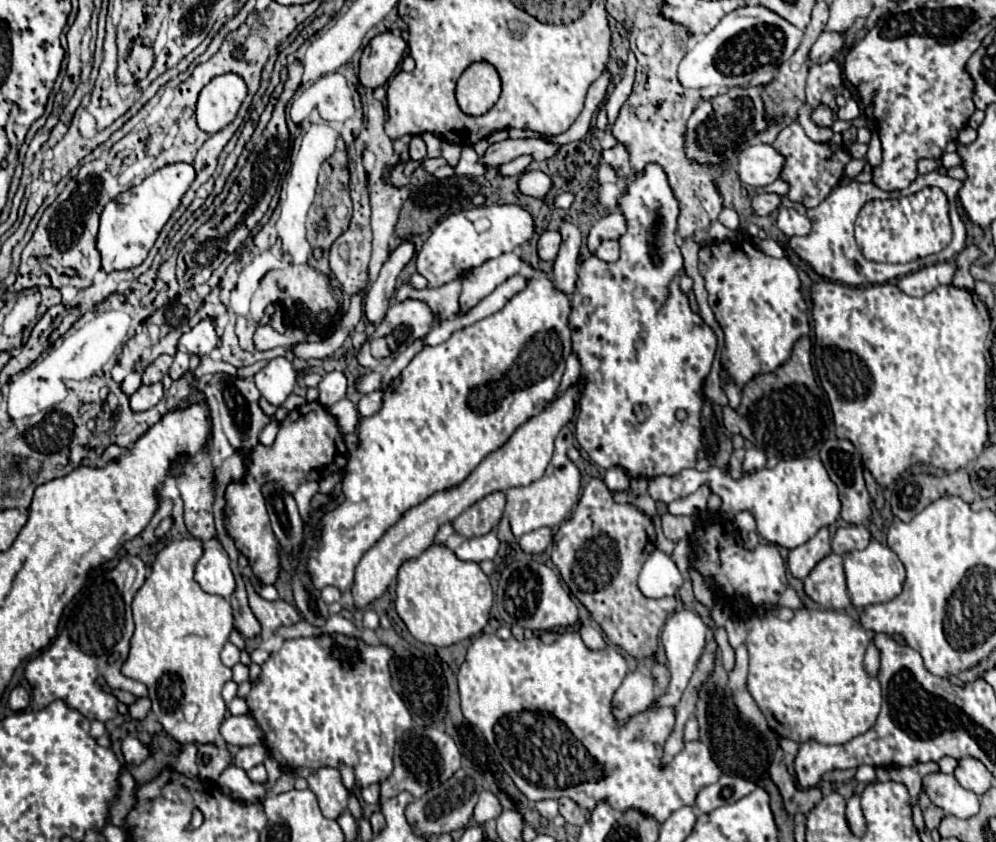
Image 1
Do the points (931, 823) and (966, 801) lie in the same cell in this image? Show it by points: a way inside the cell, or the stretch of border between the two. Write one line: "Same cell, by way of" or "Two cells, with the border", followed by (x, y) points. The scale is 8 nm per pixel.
Two cells, with the border (922, 790), (928, 795), (928, 798), (930, 798), (930, 800), (936, 806), (938, 806), (938, 808), (942, 808), (942, 810), (945, 812), (945, 815)

